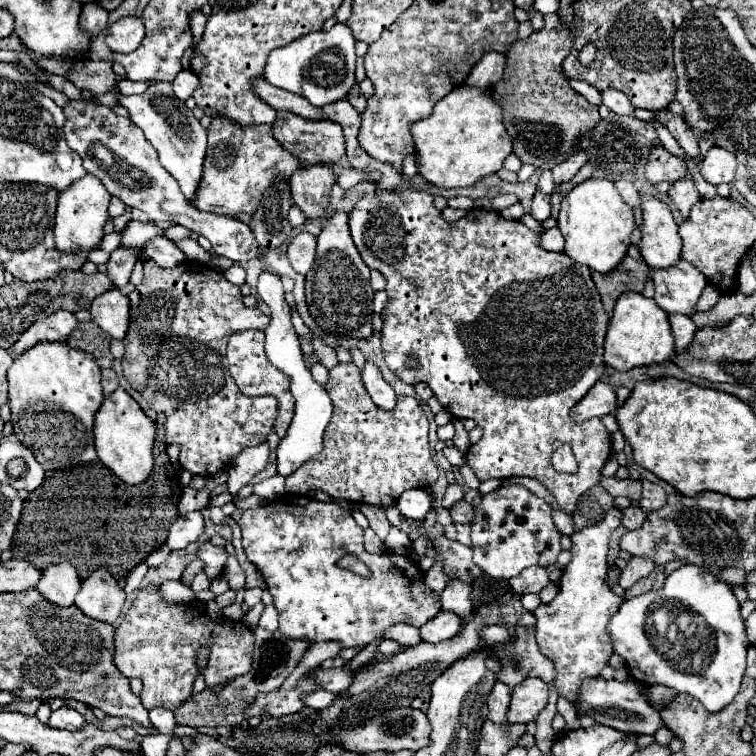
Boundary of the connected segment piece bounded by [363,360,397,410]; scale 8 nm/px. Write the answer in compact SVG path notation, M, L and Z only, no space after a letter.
M367 360L365 368L363 368L363 384L365 384L369 396L373 398L373 402L379 408L383 408L383 410L393 410L395 408L397 396L395 396L393 388L383 380L379 368L371 360Z

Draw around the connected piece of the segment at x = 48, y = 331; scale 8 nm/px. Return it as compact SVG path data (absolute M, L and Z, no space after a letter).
M59 310L49 314L43 320L37 320L29 330L21 334L21 338L13 344L11 354L23 354L29 346L39 342L65 342L69 334L77 328L77 318L69 310Z

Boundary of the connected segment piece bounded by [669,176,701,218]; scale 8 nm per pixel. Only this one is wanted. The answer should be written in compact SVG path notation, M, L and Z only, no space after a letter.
M687 176L687 178L681 178L681 182L673 182L671 188L669 188L669 198L675 202L675 206L681 210L683 218L689 216L689 210L691 206L701 198L699 192L697 192L697 186L695 182Z

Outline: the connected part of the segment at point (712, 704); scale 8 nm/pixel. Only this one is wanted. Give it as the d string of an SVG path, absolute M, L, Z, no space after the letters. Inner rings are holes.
M685 564L665 578L659 592L623 600L609 620L609 634L613 650L627 662L629 676L645 686L663 684L691 694L710 713L723 710L739 692L749 648L745 624L731 586L713 578L709 570ZM669 624L677 626L677 640L671 646L665 638Z

